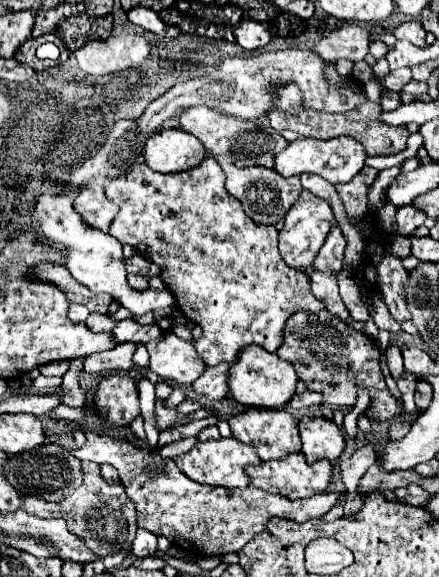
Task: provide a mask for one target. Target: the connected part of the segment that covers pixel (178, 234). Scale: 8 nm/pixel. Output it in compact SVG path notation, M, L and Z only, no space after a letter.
M207 158L197 168L177 174L157 174L145 162L135 162L125 176L107 184L107 196L121 208L109 234L121 244L133 246L141 256L161 268L161 278L175 296L181 314L203 328L203 336L195 342L195 348L207 366L237 362L237 354L249 344L257 344L267 352L277 352L283 342L287 318L297 312L319 314L323 310L323 304L311 294L307 274L283 262L277 250L275 226L251 222L241 202L227 194L225 174L215 158Z

